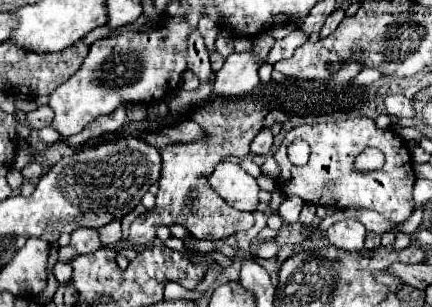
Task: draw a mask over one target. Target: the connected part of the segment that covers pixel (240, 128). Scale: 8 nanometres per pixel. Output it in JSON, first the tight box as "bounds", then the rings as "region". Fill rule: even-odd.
{"bounds":[128,96,268,248],"region":[[[246,96],[240,100],[228,98],[214,98],[204,104],[198,104],[190,110],[190,118],[198,122],[210,136],[198,140],[196,144],[172,144],[162,148],[162,174],[158,180],[159,190],[156,194],[156,208],[146,210],[144,214],[136,216],[130,224],[128,244],[132,248],[146,246],[156,240],[156,230],[164,226],[180,224],[184,226],[190,236],[198,240],[222,240],[238,232],[248,230],[254,224],[252,212],[240,212],[228,206],[216,192],[208,188],[208,172],[228,156],[246,156],[250,152],[250,140],[262,130],[262,120],[268,114],[266,100],[258,100],[254,96]]]}

